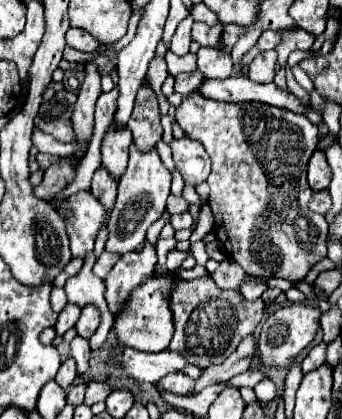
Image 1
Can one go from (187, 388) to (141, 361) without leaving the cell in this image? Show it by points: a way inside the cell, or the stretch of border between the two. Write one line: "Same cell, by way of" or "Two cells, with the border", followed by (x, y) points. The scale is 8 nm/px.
Two cells, with the border (160, 383), (168, 375), (176, 373), (190, 376), (190, 379), (195, 379), (196, 381)

